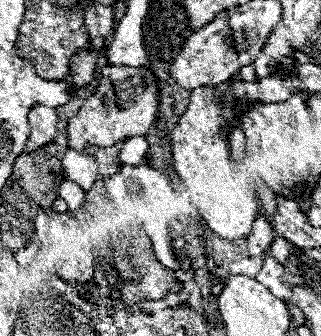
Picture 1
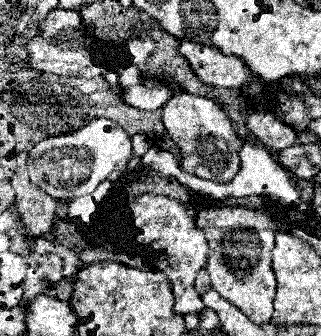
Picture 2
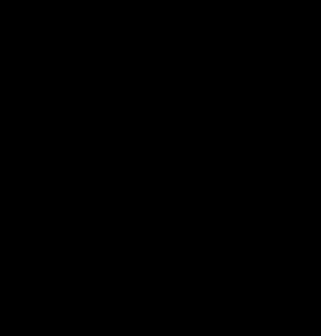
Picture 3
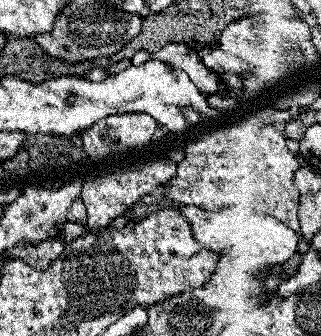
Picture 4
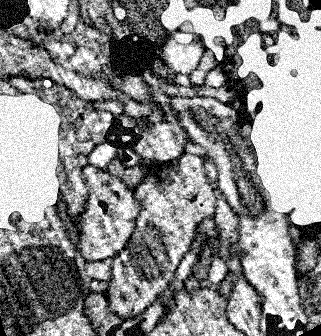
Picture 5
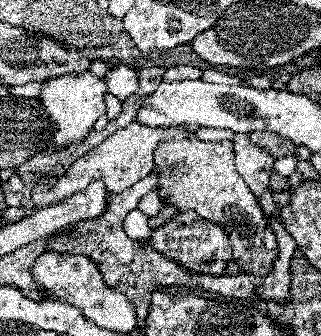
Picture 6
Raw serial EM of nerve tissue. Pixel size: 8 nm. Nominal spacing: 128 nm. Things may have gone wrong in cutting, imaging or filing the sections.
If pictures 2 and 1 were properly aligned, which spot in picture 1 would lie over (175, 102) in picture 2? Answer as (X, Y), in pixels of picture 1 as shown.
(77, 150)

